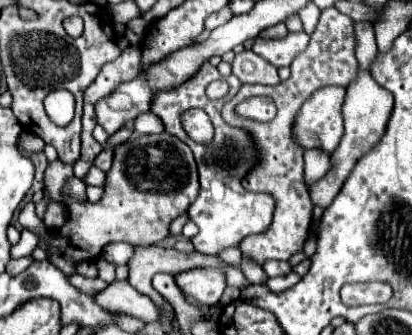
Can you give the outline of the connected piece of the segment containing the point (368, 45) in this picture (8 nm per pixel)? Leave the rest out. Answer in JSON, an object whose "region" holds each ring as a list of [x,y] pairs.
{"region":[[[358,22],[354,24],[354,32],[356,32],[356,56],[360,62],[360,68],[370,70],[372,62],[378,56],[378,48],[374,40],[374,26],[370,22]]]}

